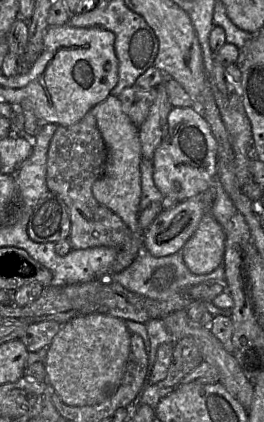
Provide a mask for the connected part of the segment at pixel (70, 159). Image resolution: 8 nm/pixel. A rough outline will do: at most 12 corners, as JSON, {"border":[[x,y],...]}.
{"border":[[91,110],[58,126],[46,184],[67,207],[71,249],[120,250],[130,231],[92,185],[105,143]]}

